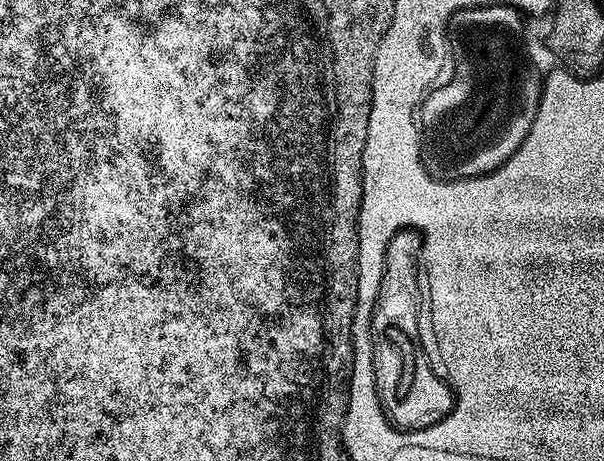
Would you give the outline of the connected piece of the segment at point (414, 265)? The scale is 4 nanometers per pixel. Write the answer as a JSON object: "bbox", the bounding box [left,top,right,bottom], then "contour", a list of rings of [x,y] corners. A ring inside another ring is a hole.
{"bbox":[371,229,453,431],"contour":[[[404,229],[391,238],[385,249],[383,276],[375,308],[371,310],[371,356],[379,402],[387,418],[405,431],[432,427],[441,422],[453,406],[453,391],[448,380],[439,379],[431,368],[419,340],[419,295],[421,299],[421,236],[414,229]]]}

